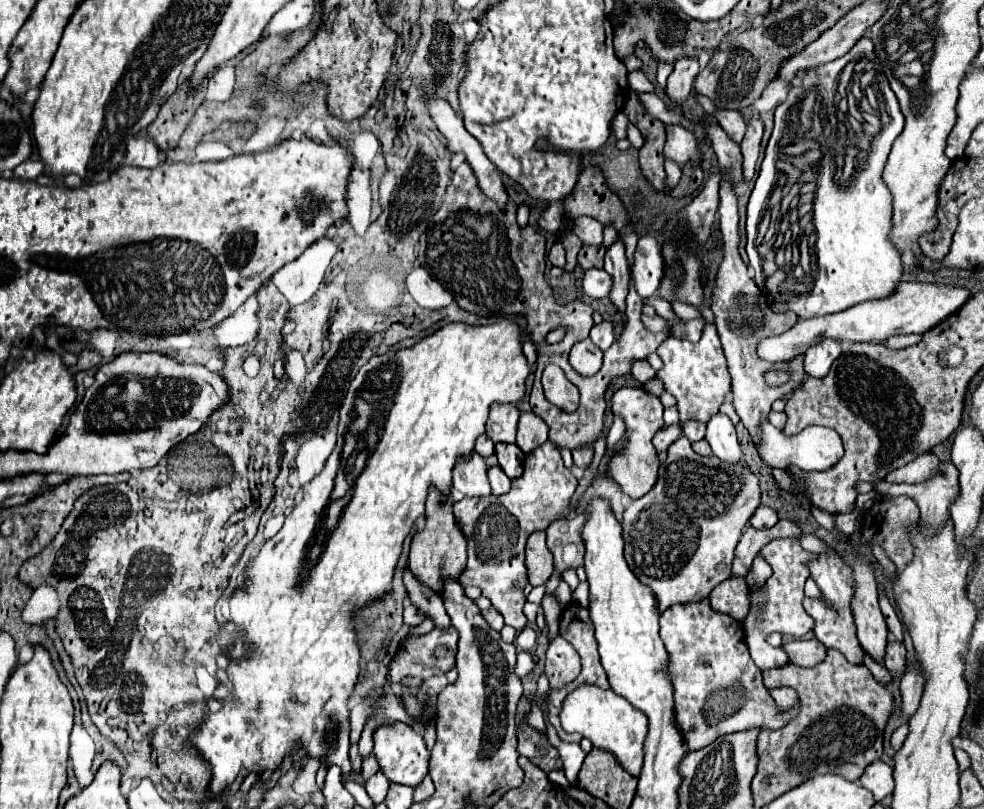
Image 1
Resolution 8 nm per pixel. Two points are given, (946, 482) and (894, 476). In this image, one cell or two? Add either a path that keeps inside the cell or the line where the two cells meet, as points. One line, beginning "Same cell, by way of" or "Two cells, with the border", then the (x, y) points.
Two cells, with the border (885, 480), (896, 484), (916, 485), (920, 482), (928, 481), (928, 478), (936, 477), (936, 474), (940, 474), (940, 466), (943, 462)

